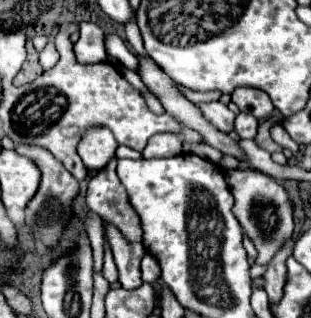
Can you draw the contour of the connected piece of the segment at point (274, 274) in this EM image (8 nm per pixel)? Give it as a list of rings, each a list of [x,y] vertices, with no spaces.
[[[286,240],[284,246],[274,254],[274,258],[266,264],[264,272],[264,290],[268,292],[270,302],[278,302],[282,298],[282,288],[286,282],[286,258],[292,254],[292,240]]]

